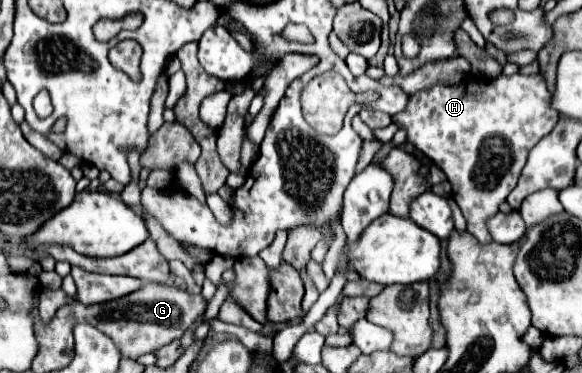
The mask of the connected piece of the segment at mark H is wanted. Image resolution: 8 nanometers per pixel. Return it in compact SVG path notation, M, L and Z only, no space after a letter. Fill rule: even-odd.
M520 73L512 77L498 75L496 79L480 79L470 75L470 79L466 79L466 83L460 83L458 87L438 85L430 91L418 91L410 95L410 107L402 115L392 117L394 123L408 131L408 141L446 173L448 181L452 183L452 197L466 219L466 229L482 245L492 243L486 221L498 213L500 203L506 201L508 193L516 187L528 151L554 129L558 119L560 113L552 109L552 99L540 73L528 77Z

